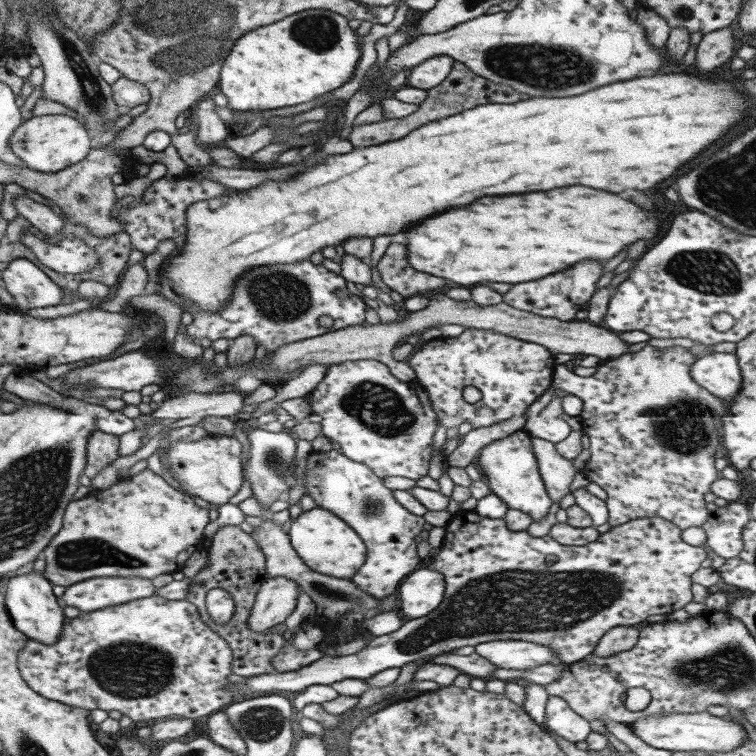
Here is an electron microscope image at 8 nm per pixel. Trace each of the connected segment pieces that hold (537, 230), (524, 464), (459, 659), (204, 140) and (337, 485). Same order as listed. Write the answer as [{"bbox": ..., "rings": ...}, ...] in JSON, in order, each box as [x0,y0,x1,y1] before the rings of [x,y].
[{"bbox":[406,188,662,287],"rings":[[[556,188],[550,192],[530,192],[522,196],[482,198],[468,208],[450,210],[442,216],[426,220],[422,226],[406,232],[410,244],[410,264],[420,272],[440,276],[440,279],[456,282],[462,287],[474,287],[480,282],[530,282],[566,268],[572,268],[584,260],[608,262],[638,240],[652,240],[660,232],[662,214],[658,210],[642,210],[638,204],[620,198],[612,192],[596,188]]]},{"bbox":[476,430,553,522],"rings":[[[518,430],[506,438],[494,440],[482,448],[476,458],[476,464],[481,474],[486,475],[491,493],[502,500],[509,509],[526,512],[533,522],[542,522],[548,516],[553,500],[548,496],[540,476],[532,438],[530,434]]]},{"bbox":[427,652,498,679],"rings":[[[455,652],[444,653],[433,656],[427,661],[432,662],[432,664],[453,666],[460,670],[461,673],[469,675],[470,677],[486,677],[488,679],[492,678],[492,672],[498,668],[498,666],[494,666],[490,660],[486,660],[486,658],[476,652],[468,656],[456,655]]]},{"bbox":[194,98,231,147],"rings":[[[214,98],[199,101],[194,108],[194,116],[199,121],[197,140],[206,147],[222,147],[231,130],[216,113]]]},{"bbox":[304,450,426,598],"rings":[[[338,450],[312,451],[306,458],[304,472],[305,496],[314,499],[317,506],[333,512],[350,525],[366,545],[366,562],[351,580],[366,594],[384,598],[401,585],[406,576],[418,569],[420,556],[416,551],[416,536],[424,530],[426,521],[416,516],[394,499],[393,491],[365,464],[346,458]]]}]

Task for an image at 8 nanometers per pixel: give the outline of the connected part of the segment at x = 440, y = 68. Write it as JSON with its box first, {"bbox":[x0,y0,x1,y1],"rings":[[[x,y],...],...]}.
{"bbox":[408,56,454,90],"rings":[[[434,56],[408,71],[408,87],[428,90],[434,88],[448,77],[454,59],[450,56]]]}

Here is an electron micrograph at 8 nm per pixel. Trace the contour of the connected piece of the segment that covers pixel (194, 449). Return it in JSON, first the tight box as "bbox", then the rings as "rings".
{"bbox":[164,434,244,506],"rings":[[[206,434],[206,438],[196,442],[176,442],[168,448],[166,459],[168,466],[164,466],[171,473],[180,488],[193,498],[201,498],[212,505],[221,506],[230,502],[242,486],[244,477],[241,462],[242,444],[236,436]]]}

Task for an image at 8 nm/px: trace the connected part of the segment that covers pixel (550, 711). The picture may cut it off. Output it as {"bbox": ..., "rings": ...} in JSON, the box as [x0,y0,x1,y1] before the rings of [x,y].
{"bbox":[546,696,591,742],"rings":[[[549,696],[546,702],[546,726],[554,734],[562,736],[570,742],[586,740],[591,733],[589,720],[574,712],[566,700],[560,697]]]}

